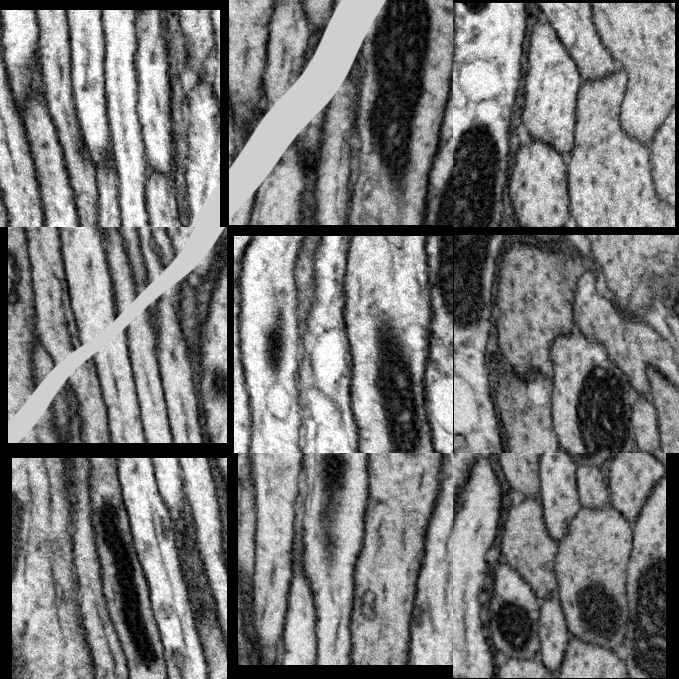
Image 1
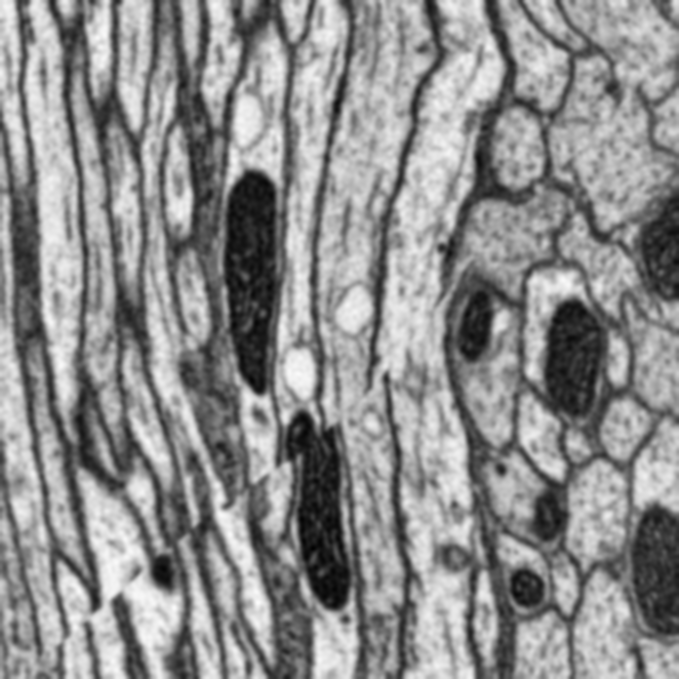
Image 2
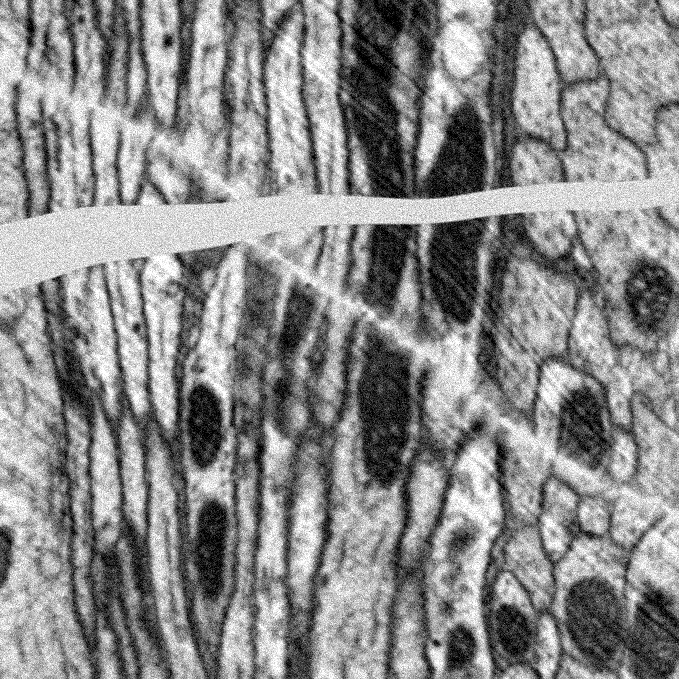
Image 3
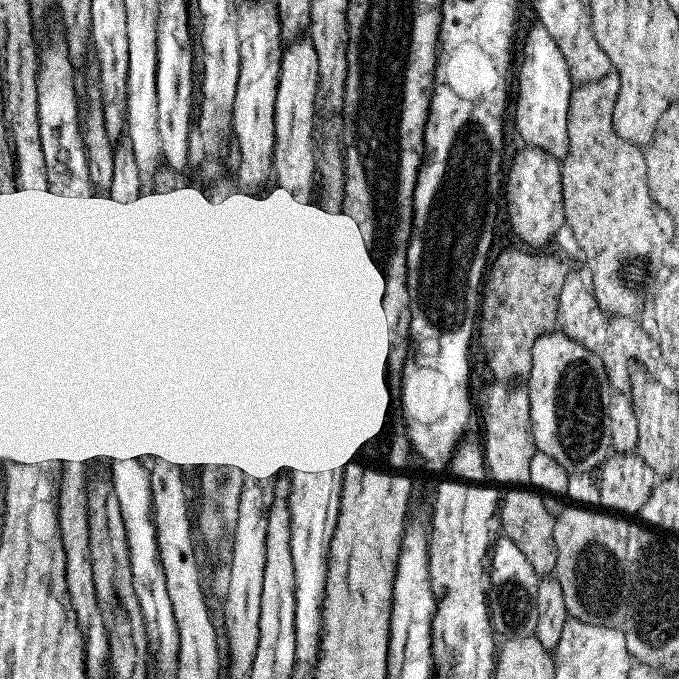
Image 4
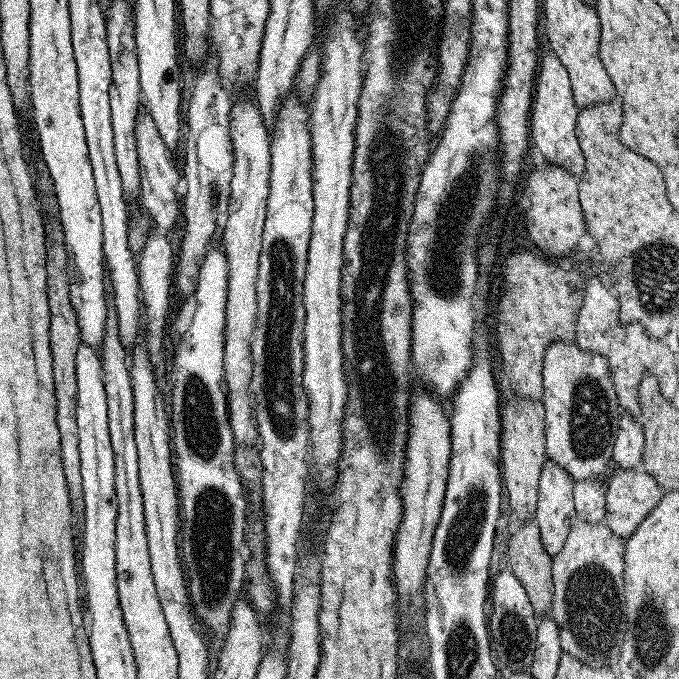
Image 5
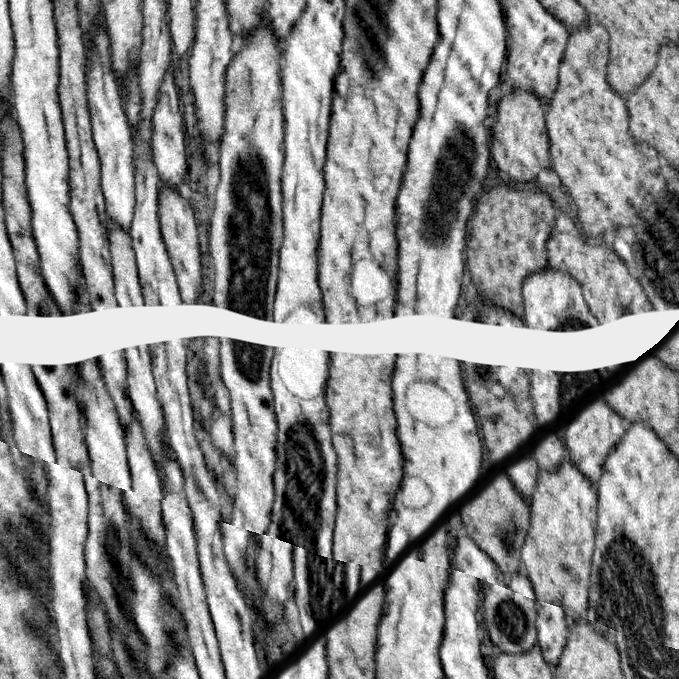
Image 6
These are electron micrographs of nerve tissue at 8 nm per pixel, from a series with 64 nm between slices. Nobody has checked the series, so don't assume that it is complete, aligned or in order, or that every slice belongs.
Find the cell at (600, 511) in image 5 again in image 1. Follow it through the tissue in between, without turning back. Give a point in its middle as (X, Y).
(593, 492)

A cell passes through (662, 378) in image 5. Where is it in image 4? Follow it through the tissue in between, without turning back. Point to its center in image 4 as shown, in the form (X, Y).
(614, 342)

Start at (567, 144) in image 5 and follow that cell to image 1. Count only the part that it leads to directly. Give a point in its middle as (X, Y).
(552, 84)

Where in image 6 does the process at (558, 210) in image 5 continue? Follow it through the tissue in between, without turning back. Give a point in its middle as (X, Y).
(517, 143)

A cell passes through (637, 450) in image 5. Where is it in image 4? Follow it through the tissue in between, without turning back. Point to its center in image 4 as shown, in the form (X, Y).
(624, 429)

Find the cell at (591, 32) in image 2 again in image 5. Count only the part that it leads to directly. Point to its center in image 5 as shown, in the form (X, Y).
(662, 87)

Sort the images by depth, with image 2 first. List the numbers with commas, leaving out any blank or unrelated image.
2, 6, 1, 4, 3, 5

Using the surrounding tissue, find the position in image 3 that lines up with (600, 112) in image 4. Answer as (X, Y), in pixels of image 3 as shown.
(591, 102)

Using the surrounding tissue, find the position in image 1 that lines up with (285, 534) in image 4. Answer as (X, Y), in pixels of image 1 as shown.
(307, 553)

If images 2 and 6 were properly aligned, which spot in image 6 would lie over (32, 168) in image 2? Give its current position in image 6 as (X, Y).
(20, 151)

